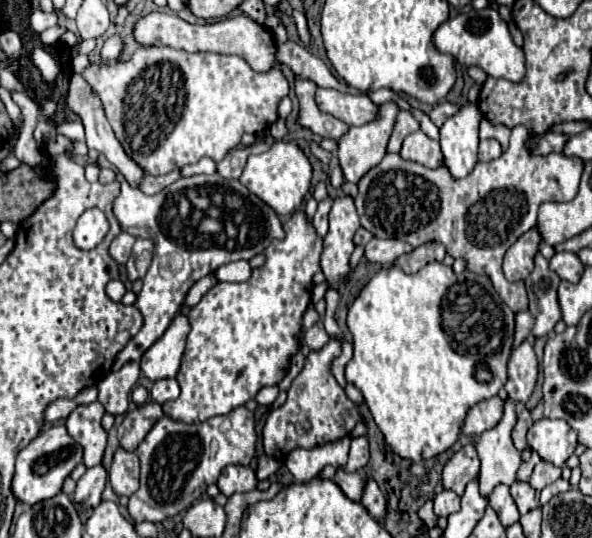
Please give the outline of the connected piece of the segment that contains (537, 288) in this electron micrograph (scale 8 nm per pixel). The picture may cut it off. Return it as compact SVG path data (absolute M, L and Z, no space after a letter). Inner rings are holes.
M538 253L536 267L528 279L528 293L530 293L530 311L536 319L532 335L542 337L548 335L554 325L560 321L562 311L558 303L558 285L560 277L548 267L548 261Z

